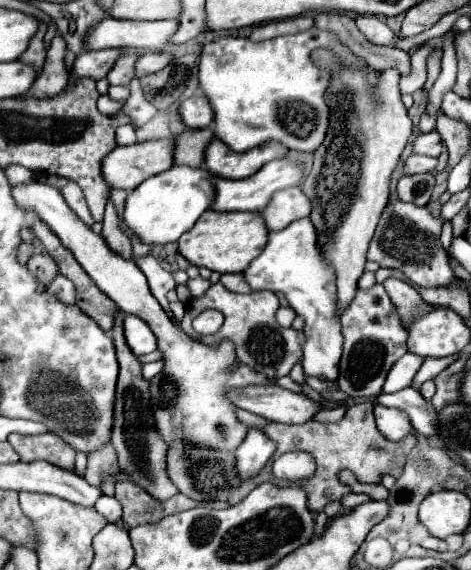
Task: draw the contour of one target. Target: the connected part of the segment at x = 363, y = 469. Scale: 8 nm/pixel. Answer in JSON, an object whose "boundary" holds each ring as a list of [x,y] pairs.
{"boundary":[[[366,401],[366,403],[356,403],[348,407],[346,415],[338,423],[320,423],[312,419],[304,425],[270,423],[264,427],[264,435],[270,435],[270,439],[276,443],[274,457],[280,457],[282,453],[290,453],[290,451],[306,451],[314,457],[316,473],[310,479],[304,479],[304,483],[308,481],[306,491],[308,491],[310,511],[322,511],[328,503],[340,501],[344,495],[350,493],[350,487],[338,481],[340,469],[354,471],[360,483],[370,483],[370,485],[380,485],[382,475],[392,475],[396,479],[400,477],[400,471],[404,469],[406,457],[412,451],[416,437],[408,435],[398,443],[384,439],[376,431],[372,409],[374,409],[372,401]]]}

